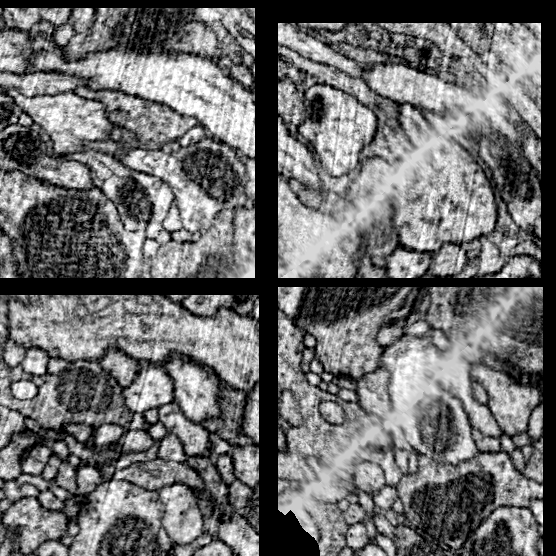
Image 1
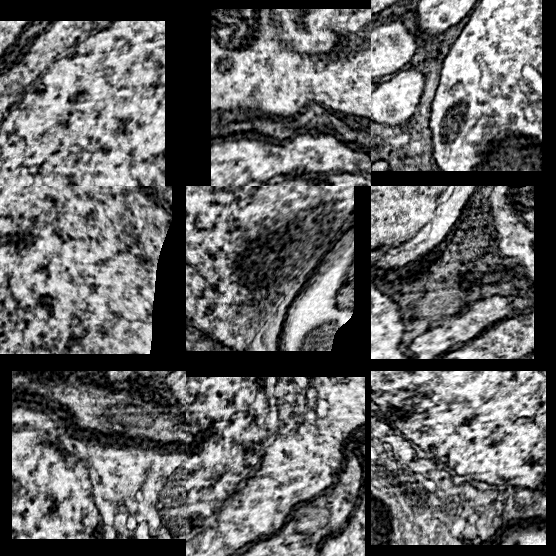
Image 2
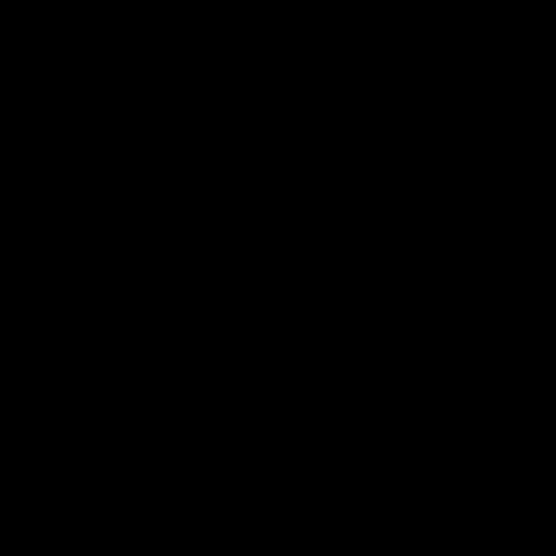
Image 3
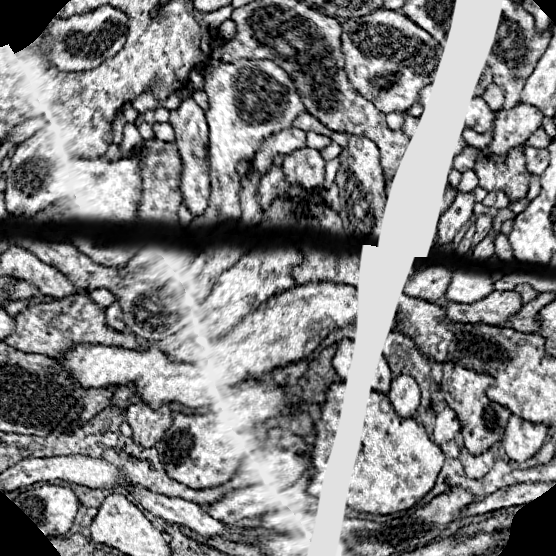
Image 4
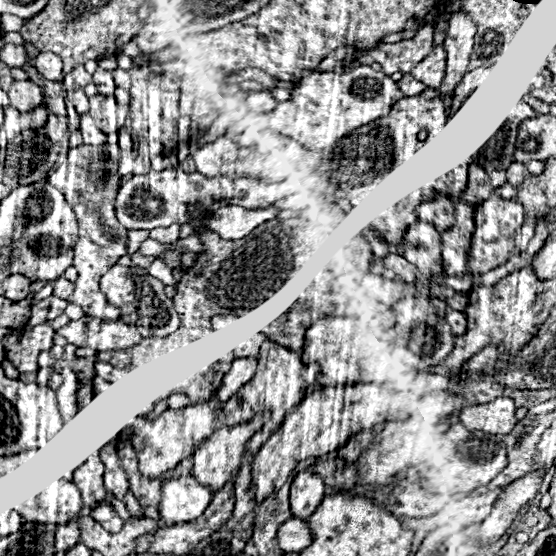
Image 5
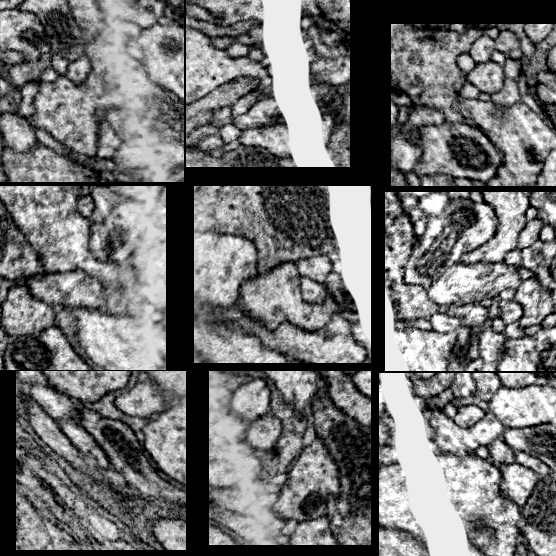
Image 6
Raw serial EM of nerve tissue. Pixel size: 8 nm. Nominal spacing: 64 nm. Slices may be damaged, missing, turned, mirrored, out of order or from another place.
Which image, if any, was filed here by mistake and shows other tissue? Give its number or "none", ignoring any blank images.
2

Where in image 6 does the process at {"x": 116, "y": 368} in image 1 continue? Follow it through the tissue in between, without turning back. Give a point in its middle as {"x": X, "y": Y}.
{"x": 330, "y": 349}

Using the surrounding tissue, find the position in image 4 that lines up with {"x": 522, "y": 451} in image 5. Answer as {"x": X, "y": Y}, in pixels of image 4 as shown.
{"x": 152, "y": 473}

